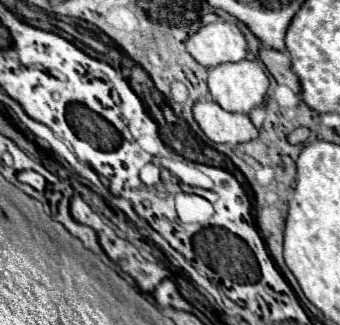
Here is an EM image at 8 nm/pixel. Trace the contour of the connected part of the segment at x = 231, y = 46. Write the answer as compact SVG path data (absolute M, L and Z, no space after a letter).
M229 21L203 25L189 41L187 51L203 67L215 67L229 61L241 61L247 55L247 39L241 29Z

